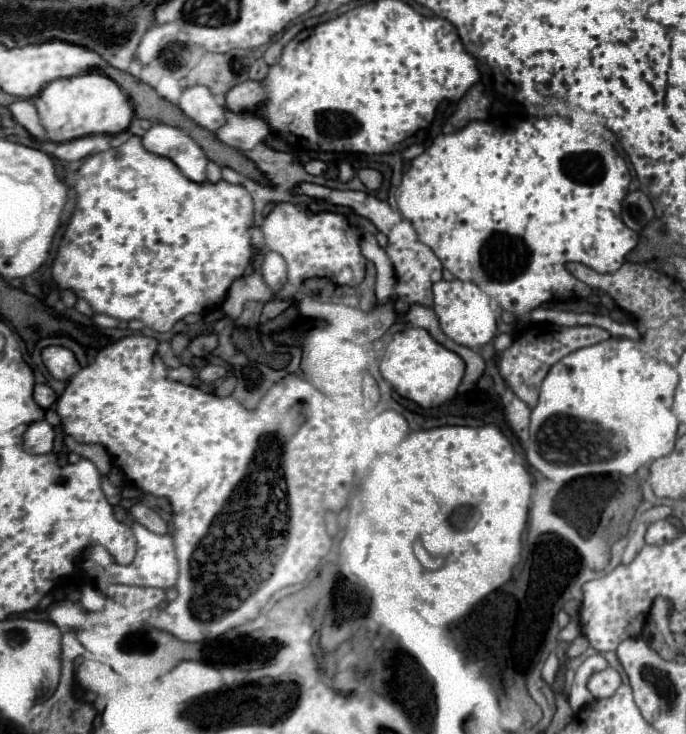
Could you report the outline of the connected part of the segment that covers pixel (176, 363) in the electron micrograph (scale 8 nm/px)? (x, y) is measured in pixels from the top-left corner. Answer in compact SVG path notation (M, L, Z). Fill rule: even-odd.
M160 343L160 345L158 345L158 355L160 355L160 359L162 359L168 367L180 367L180 359L174 355L170 343Z

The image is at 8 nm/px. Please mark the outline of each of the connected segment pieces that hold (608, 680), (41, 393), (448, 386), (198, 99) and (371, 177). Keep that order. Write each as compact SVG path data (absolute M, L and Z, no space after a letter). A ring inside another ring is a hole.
M608 667L608 669L600 671L600 673L594 673L588 679L588 685L586 687L588 687L588 691L596 699L602 699L602 697L614 695L614 691L618 689L618 685L620 685L620 675L612 667Z
M36 385L34 399L38 401L38 405L42 405L42 409L50 409L56 403L56 393L50 385Z
M410 327L396 333L388 343L384 359L380 363L380 373L398 391L400 397L412 399L420 407L430 409L432 405L436 407L450 401L458 393L464 377L464 361L456 353L436 343L430 333L426 333L426 329Z
M196 85L184 89L178 105L192 121L196 121L208 131L218 131L226 123L222 101L216 95L212 95L208 87Z
M360 169L360 171L358 171L358 177L360 177L360 181L362 181L368 189L372 189L372 191L380 189L380 185L382 185L382 175L380 175L376 169Z

